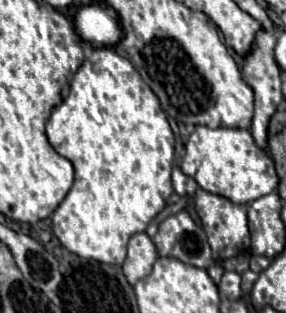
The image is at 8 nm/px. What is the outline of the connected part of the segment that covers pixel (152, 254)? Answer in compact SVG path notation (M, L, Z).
M137 233L129 239L127 259L123 263L123 273L129 285L135 285L141 277L147 277L153 271L153 263L157 261L157 249L147 233Z

